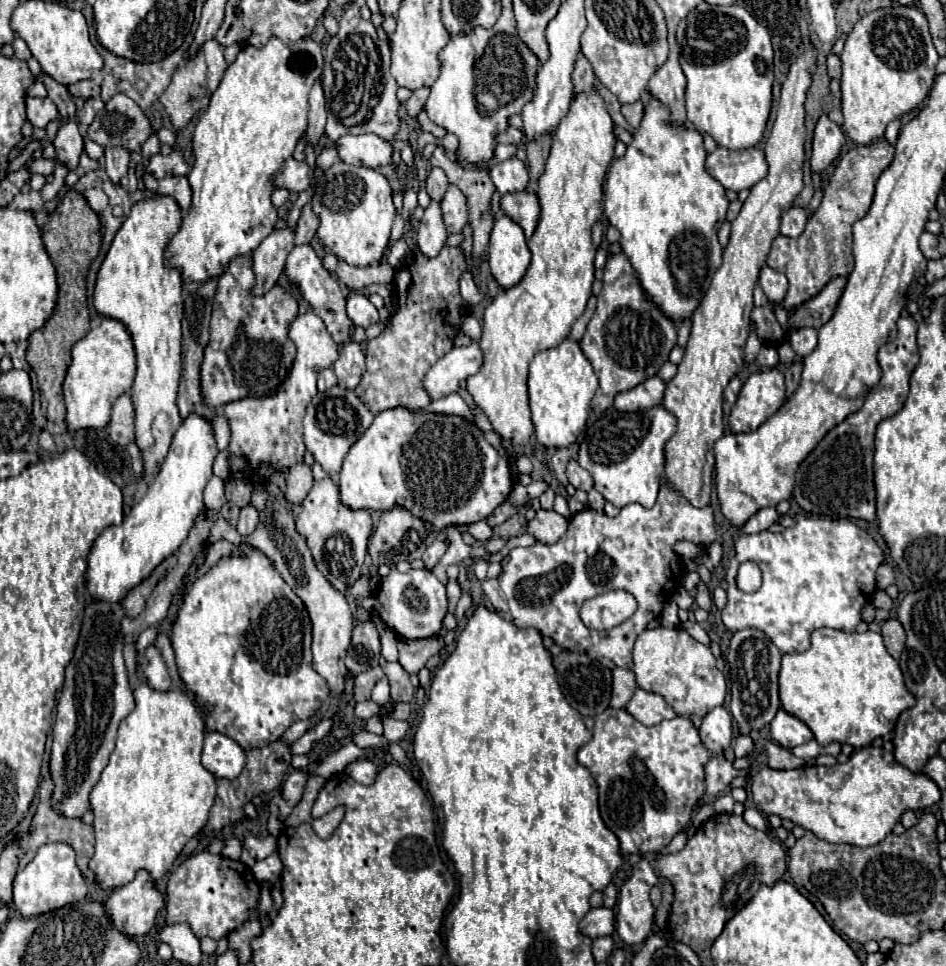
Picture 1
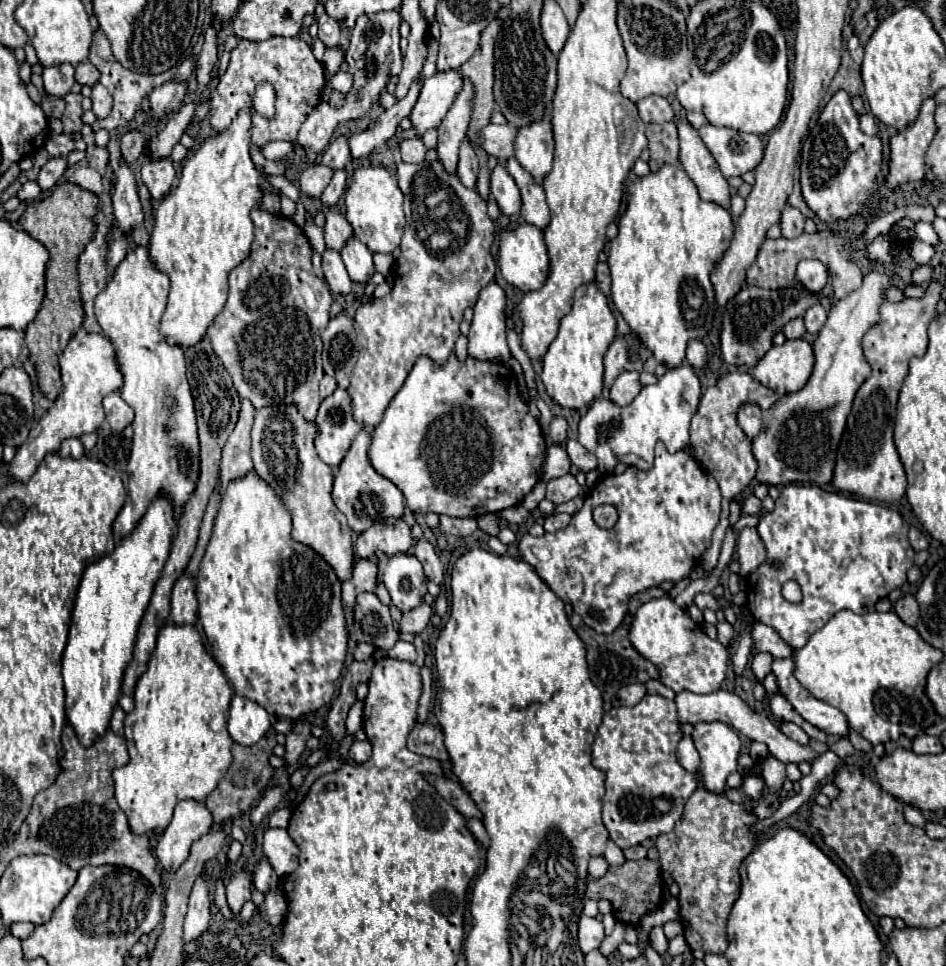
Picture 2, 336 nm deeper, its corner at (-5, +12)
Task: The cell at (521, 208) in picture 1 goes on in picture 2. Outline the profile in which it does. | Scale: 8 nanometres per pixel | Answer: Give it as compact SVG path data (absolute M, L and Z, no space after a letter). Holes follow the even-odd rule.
M498 164L490 174L490 192L496 198L502 214L514 216L520 212L520 206L522 206L520 190L514 178L508 174L508 170L502 164Z

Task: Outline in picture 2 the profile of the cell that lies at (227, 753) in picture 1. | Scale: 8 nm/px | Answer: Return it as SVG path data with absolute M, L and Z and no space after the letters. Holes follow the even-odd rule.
M234 696L228 714L228 732L242 746L256 744L270 728L268 712L254 700Z

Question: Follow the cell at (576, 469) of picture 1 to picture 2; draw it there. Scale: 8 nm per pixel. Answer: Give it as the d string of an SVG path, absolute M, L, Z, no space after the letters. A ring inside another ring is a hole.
M568 440L566 442L566 452L568 452L572 464L576 468L580 468L582 472L590 472L590 470L594 470L598 466L596 456L592 452L588 452L578 440Z

